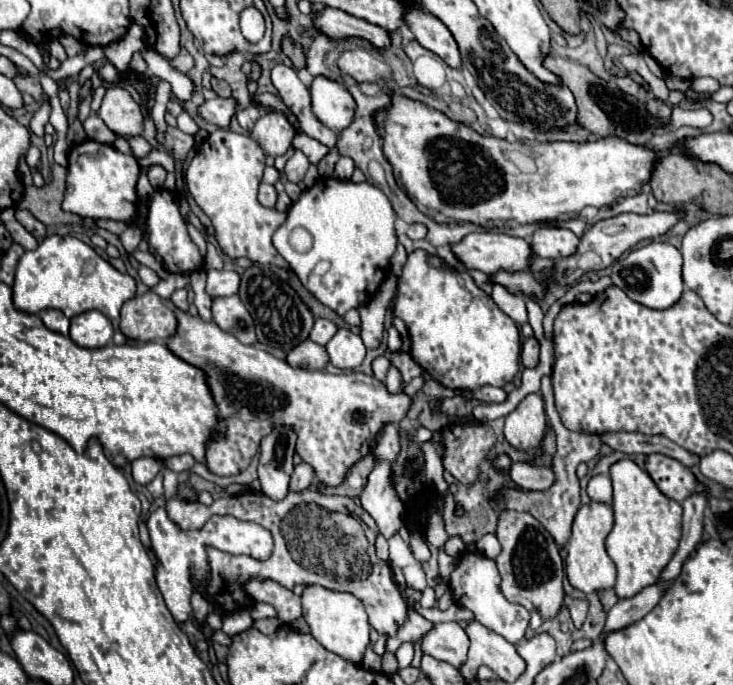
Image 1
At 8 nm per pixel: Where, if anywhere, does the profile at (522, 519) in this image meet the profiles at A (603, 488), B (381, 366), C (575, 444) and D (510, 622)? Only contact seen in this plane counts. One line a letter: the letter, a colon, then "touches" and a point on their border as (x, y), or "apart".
A: apart
B: apart
C: touches (538, 520)
D: touches (502, 591)

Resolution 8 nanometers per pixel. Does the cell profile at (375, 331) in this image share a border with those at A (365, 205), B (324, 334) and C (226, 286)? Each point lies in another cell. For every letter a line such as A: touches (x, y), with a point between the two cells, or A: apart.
A: touches (375, 292)
B: apart
C: apart

